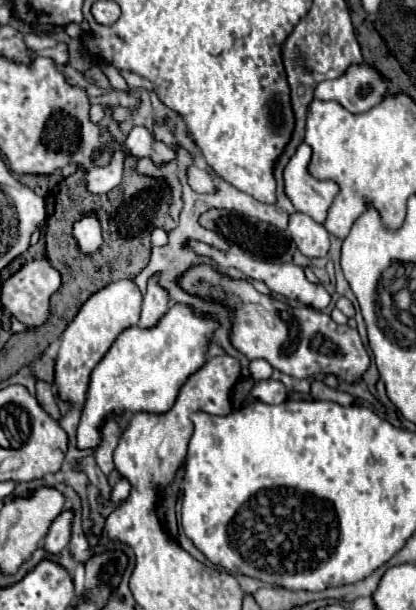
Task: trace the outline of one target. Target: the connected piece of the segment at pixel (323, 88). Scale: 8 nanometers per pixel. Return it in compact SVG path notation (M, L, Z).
M353 63L343 77L323 81L315 89L315 97L323 101L339 101L351 113L363 113L385 99L389 81L371 65Z

